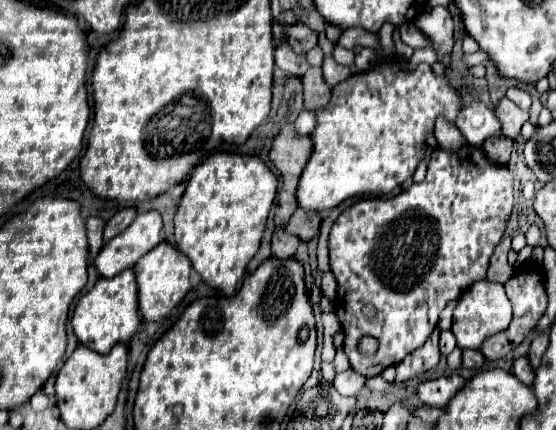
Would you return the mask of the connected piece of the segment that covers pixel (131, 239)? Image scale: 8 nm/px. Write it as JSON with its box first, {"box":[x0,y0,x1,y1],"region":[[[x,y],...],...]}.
{"box":[96,210,162,278],"region":[[[156,210],[138,214],[134,222],[114,236],[98,254],[96,270],[104,278],[114,278],[126,268],[134,268],[140,256],[150,252],[162,240],[162,216]]]}

